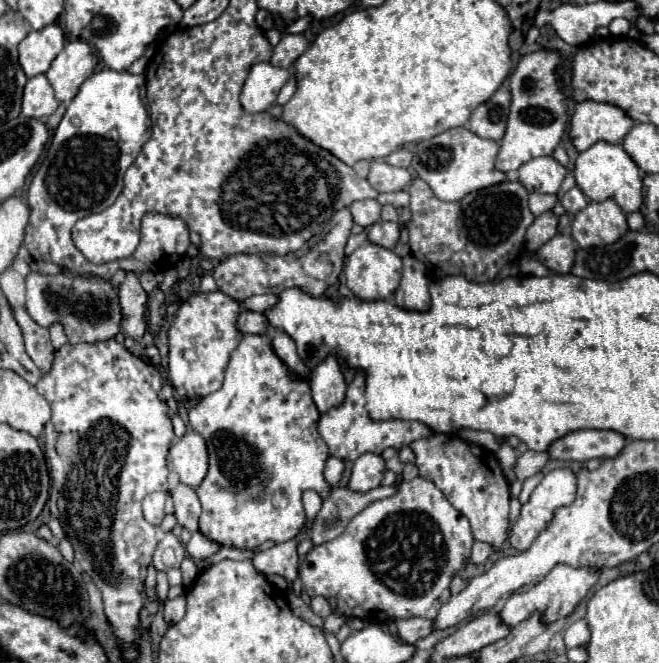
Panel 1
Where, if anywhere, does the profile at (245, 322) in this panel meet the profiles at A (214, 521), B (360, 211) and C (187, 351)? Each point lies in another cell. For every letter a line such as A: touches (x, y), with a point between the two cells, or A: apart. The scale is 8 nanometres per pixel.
A: touches (257, 334)
B: apart
C: touches (237, 322)

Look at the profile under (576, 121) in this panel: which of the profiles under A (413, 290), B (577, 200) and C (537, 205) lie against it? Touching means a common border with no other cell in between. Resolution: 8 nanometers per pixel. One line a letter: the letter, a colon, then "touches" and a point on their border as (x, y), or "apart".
A: apart
B: apart
C: apart

